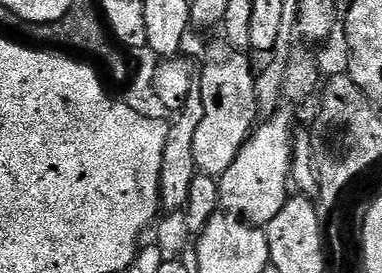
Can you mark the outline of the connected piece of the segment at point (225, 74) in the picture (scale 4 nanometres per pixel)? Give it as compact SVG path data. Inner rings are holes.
M218 42L206 50L205 65L199 68L204 115L195 132L194 166L197 172L206 172L208 176L219 178L229 169L259 120L257 77L252 62L245 55L240 48Z

